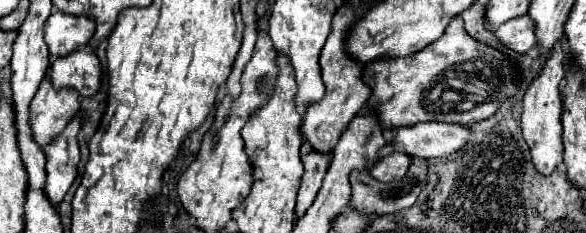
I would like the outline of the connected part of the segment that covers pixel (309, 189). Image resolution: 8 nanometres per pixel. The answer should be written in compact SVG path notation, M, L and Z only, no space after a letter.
M309 152L307 156L303 156L303 166L305 166L305 172L303 172L303 178L301 178L301 188L299 188L299 196L297 196L297 206L295 206L295 212L299 216L303 216L307 212L307 208L315 202L315 196L321 188L321 182L323 182L323 176L329 168L329 162L331 162L333 154L325 154L325 152Z

